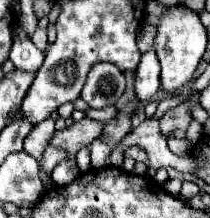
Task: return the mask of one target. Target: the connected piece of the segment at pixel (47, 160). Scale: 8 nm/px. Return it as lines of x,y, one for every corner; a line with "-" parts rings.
45,148
45,152
43,152
43,158
41,158
41,170
45,172
45,176
47,178
51,178
51,170
65,158
67,154
63,152
63,150
59,150
59,148

